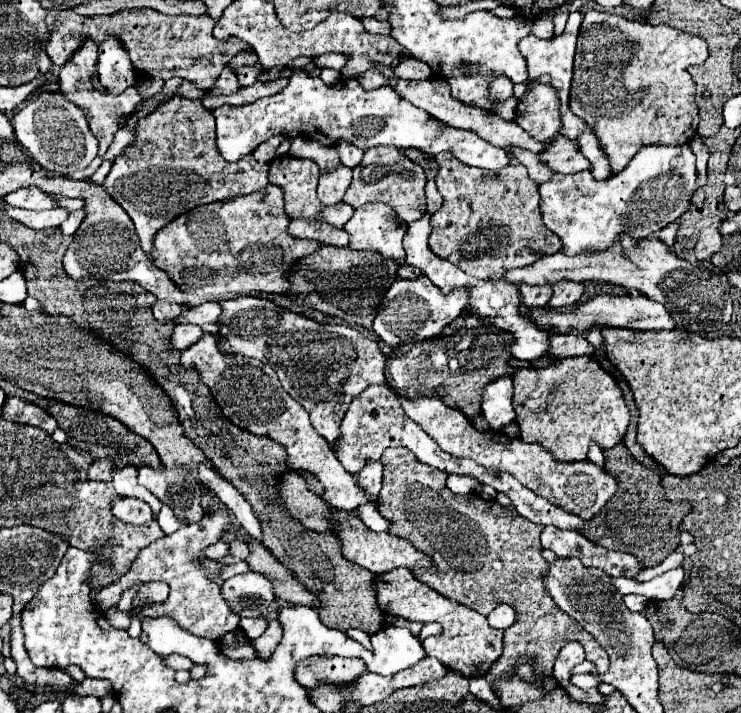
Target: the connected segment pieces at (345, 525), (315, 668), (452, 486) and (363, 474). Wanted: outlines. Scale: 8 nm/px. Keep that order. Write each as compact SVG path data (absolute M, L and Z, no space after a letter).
M332 509L328 513L330 519L330 527L334 531L334 535L340 539L342 545L342 555L346 555L348 561L368 569L374 575L382 575L386 571L392 571L394 567L408 567L408 569L416 569L416 567L430 567L432 561L430 557L418 553L410 541L404 541L400 537L394 537L390 533L374 533L370 531L354 513L346 513L342 509Z
M322 655L300 661L294 671L296 671L294 677L302 687L314 689L316 685L320 685L320 681L336 683L336 685L352 683L358 675L366 671L366 665L360 659Z
M450 475L448 477L448 489L452 493L458 493L458 495L466 495L466 493L474 493L478 491L480 483L474 481L472 477L466 477L466 475Z
M370 461L366 469L358 473L356 481L362 485L362 489L366 489L366 493L370 493L370 501L376 501L380 487L382 487L382 463Z

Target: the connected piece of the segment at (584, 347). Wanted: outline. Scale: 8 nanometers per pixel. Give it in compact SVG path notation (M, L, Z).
M550 335L550 349L546 355L554 359L566 357L580 357L580 355L594 355L594 347L582 335Z

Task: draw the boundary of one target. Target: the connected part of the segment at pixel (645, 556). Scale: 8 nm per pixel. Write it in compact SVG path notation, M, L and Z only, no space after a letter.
M624 443L616 445L616 449L606 451L606 471L614 473L618 479L616 495L602 507L602 511L590 519L578 533L582 533L592 543L624 551L638 557L642 567L654 567L666 559L680 541L680 523L692 511L690 503L668 503L664 499L664 489L660 485L660 475L652 469L640 465Z

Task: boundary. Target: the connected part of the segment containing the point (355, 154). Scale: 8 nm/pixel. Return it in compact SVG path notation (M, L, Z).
M340 141L340 143L338 143L338 153L340 153L342 165L348 167L348 169L354 169L354 165L358 165L362 161L362 153L364 151L354 147L354 145L350 145L350 143L346 143L346 141Z

